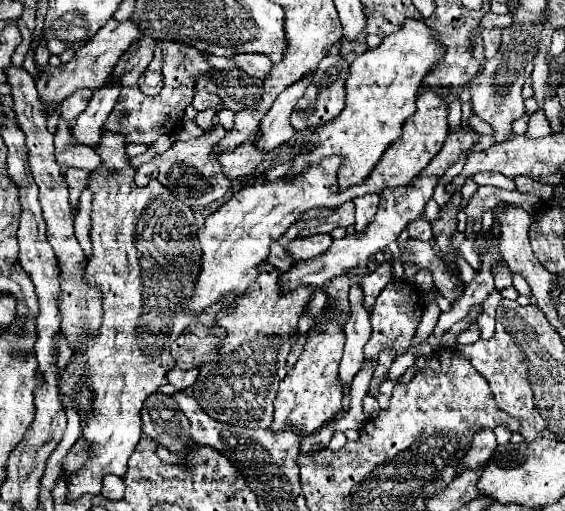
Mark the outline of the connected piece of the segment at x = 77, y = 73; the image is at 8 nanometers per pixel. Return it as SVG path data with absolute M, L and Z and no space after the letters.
M111 20L93 38L89 38L65 66L41 68L37 78L37 90L39 90L39 98L45 104L45 110L47 106L55 106L63 102L63 98L73 94L77 88L103 86L109 80L109 74L113 72L117 58L121 58L121 54L129 48L129 42L137 42L137 38L141 38L141 30L137 30L137 24L133 24L133 20L123 20L123 22Z

